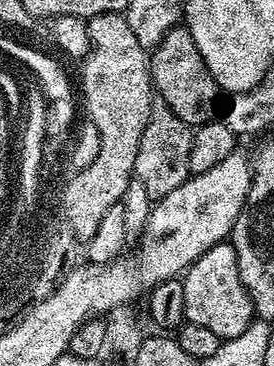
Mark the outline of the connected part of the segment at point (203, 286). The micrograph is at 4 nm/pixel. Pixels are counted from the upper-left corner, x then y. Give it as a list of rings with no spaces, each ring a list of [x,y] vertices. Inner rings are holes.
[[[232,242],[217,243],[189,266],[183,275],[185,319],[203,325],[222,341],[239,336],[255,319],[253,302],[239,277],[239,261]]]

